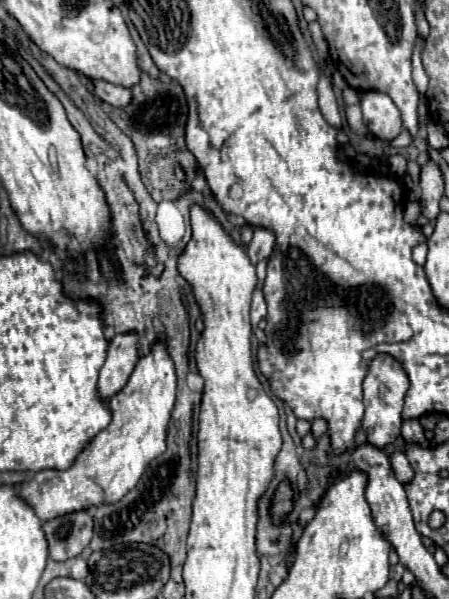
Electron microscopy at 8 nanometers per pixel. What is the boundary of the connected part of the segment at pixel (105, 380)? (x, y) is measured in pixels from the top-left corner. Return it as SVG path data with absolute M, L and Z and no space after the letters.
M124 332L112 338L106 362L100 370L100 382L98 382L100 398L104 400L112 398L128 382L138 362L138 350L140 342L136 340L136 332Z

